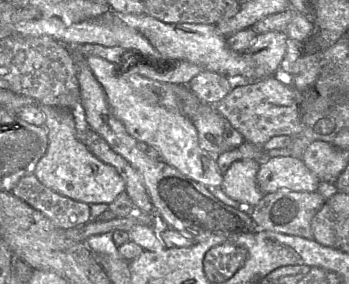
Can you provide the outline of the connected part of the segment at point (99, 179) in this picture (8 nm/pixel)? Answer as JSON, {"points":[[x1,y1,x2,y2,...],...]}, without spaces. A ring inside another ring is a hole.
{"points":[[40,106,45,114,48,148,38,161,33,174,45,187,73,200,87,204,109,205,118,195,126,193,126,183,117,170,94,156,77,138,79,113,70,109]]}

